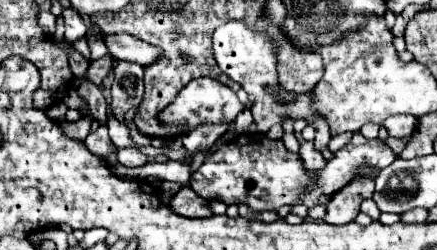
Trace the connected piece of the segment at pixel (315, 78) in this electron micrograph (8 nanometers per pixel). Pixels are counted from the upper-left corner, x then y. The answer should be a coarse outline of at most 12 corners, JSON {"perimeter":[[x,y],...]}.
{"perimeter":[[278,53],[280,84],[305,93],[322,79],[314,53]]}

